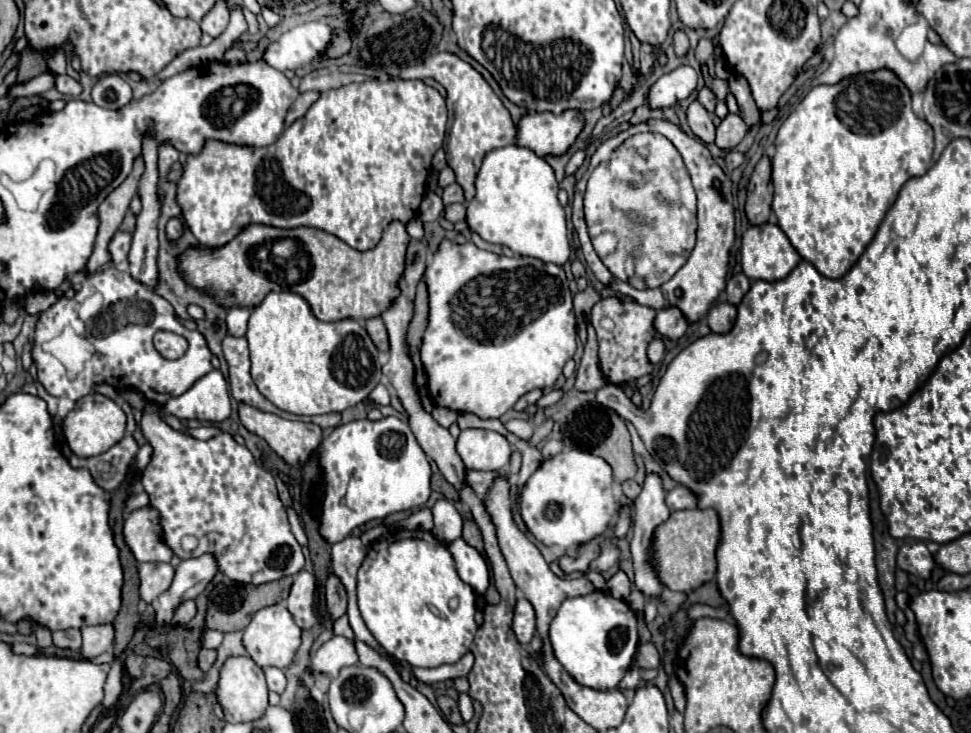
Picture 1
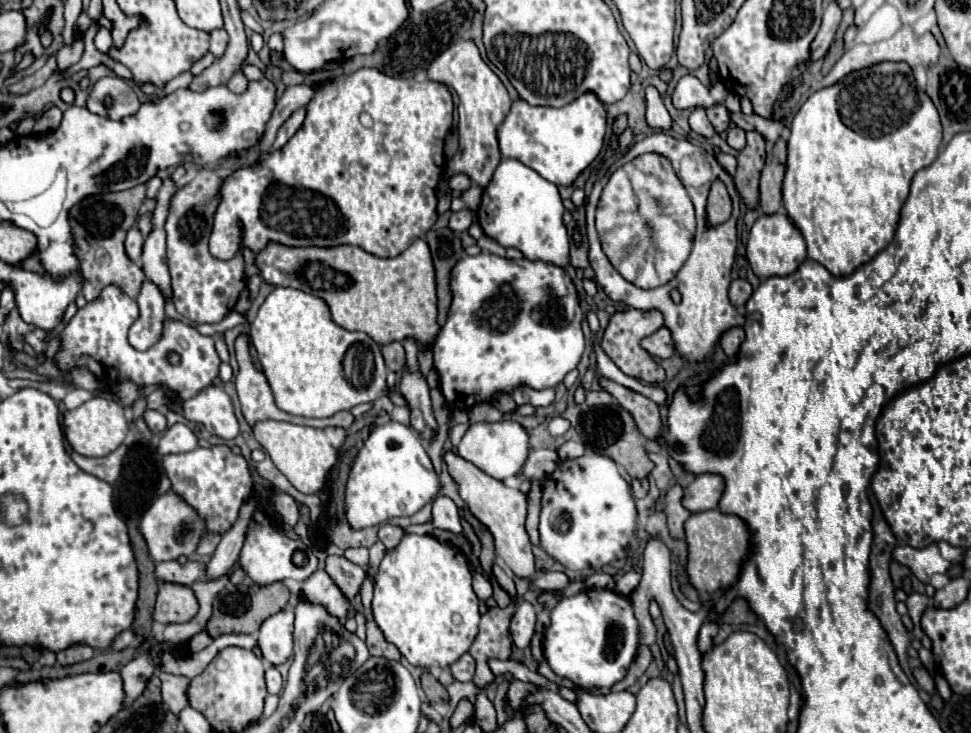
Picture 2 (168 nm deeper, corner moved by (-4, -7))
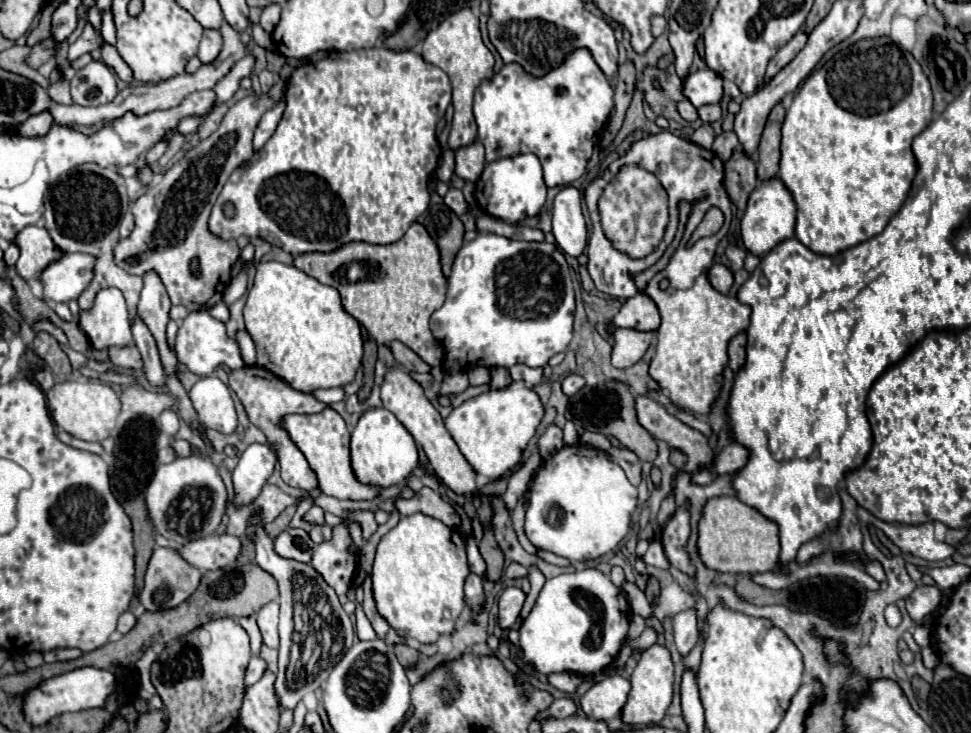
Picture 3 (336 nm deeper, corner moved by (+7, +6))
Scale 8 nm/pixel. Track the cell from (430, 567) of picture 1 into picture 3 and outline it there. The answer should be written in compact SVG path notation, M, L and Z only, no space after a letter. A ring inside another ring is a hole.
M422 513L402 517L376 547L372 565L376 609L400 637L436 643L440 635L450 635L454 631L454 623L466 607L464 579L468 573L464 539L458 531ZM446 609L450 611L448 615L444 615Z

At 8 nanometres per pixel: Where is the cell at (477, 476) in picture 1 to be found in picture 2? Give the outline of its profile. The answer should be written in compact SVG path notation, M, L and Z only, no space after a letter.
M391 420L371 430L371 436L355 458L345 492L347 520L353 528L367 528L383 524L393 516L411 516L431 502L437 492L439 476L435 474L425 448L411 428Z

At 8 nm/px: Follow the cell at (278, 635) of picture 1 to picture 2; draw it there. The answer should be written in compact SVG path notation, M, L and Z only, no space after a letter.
M285 608L261 624L257 634L259 648L263 658L277 666L285 664L291 658L291 630L293 630L293 614L291 608Z

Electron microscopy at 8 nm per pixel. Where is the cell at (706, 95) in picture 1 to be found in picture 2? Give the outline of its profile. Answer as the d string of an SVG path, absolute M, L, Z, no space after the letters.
M725 104L711 106L711 108L707 110L707 118L711 120L711 124L713 124L713 128L717 130L717 134L725 132L725 130L729 128L729 122L731 122L731 118L729 118L729 110L725 108Z

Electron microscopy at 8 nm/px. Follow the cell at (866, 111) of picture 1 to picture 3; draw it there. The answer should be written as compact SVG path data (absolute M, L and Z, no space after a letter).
M876 37L876 39L862 39L858 43L854 43L850 49L844 49L840 53L836 53L830 61L826 61L820 69L812 71L804 83L798 87L798 91L794 93L792 105L786 111L786 119L782 123L782 147L780 147L780 171L778 177L782 179L782 183L786 185L786 189L790 189L794 201L796 201L796 239L800 243L804 243L808 249L812 249L814 253L820 255L836 255L838 251L850 249L874 235L878 235L888 221L892 219L892 215L898 213L898 209L902 207L908 191L910 191L910 183L914 179L916 173L916 161L912 155L912 139L916 137L916 133L924 131L924 125L928 125L932 121L932 91L930 91L930 83L924 75L924 71L920 69L920 65L916 63L916 59L900 49L890 37Z

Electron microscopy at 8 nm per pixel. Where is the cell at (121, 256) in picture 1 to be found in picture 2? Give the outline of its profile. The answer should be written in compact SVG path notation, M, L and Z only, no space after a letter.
M131 228L129 234L127 234L127 240L125 240L125 250L127 250L127 256L135 262L141 258L141 248L143 248L143 234L137 230L137 228Z

